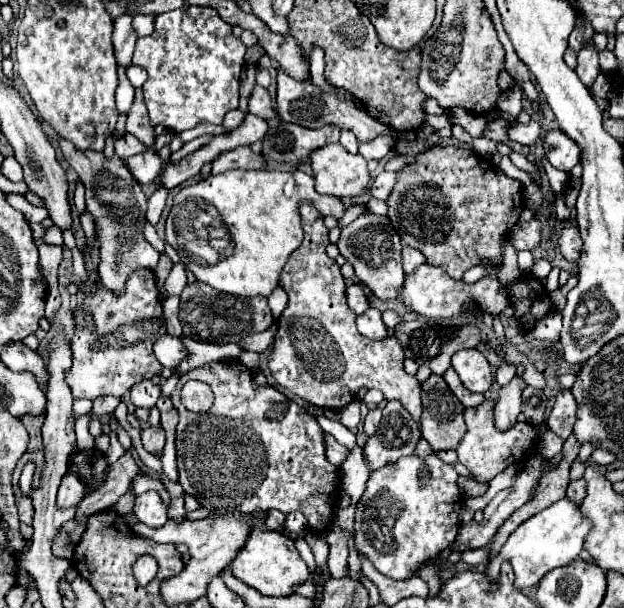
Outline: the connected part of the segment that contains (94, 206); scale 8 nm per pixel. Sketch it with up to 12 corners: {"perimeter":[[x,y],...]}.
{"perimeter":[[60,138],[100,226],[98,276],[124,290],[160,254],[144,238],[148,200],[118,156]]}

